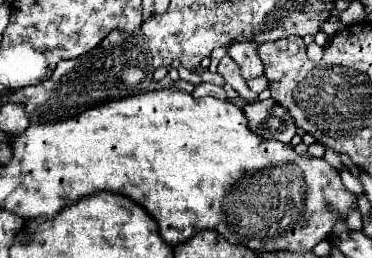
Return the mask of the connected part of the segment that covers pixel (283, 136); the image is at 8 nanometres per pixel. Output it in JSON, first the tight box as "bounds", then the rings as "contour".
{"bounds":[242,98,296,142],"contour":[[[272,98],[258,100],[242,106],[242,112],[248,120],[248,128],[264,140],[290,142],[296,134],[296,126],[288,110],[276,104]]]}

